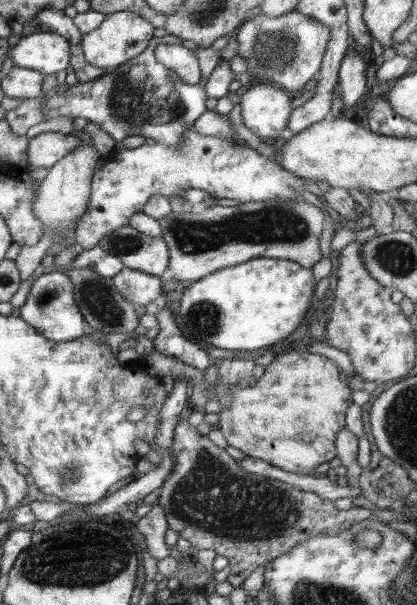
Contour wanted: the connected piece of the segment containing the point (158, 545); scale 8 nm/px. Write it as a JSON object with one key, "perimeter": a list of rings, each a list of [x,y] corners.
{"perimeter":[[[155,501],[152,506],[143,518],[135,519],[135,524],[147,540],[147,552],[159,562],[170,556],[168,543],[165,542],[165,532],[169,526],[159,501]]]}

